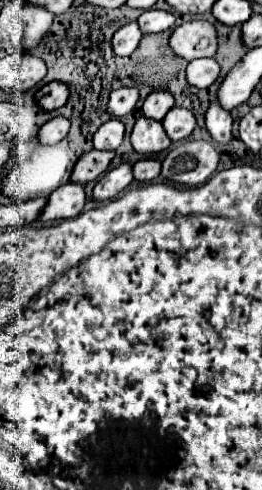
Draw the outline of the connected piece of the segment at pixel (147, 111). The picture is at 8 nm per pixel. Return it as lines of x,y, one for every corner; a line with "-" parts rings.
153,91
147,95
141,111
145,117
161,121
173,105
175,105
175,97
169,91

